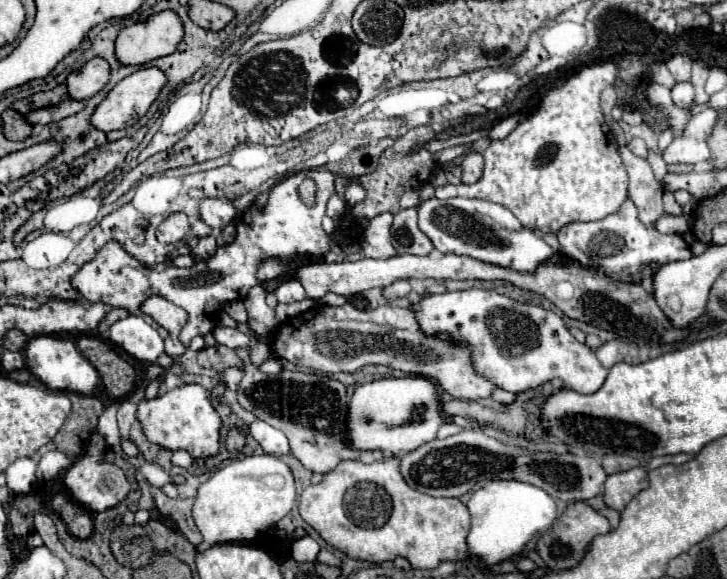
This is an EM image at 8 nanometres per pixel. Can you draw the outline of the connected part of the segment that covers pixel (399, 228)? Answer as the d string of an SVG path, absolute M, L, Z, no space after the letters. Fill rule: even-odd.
M407 208L395 214L391 226L391 242L399 254L427 256L433 250L431 240L417 228L417 208Z

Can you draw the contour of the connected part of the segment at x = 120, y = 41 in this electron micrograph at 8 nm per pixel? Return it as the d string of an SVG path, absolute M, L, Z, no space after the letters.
M165 10L147 18L145 22L137 22L137 24L123 28L115 40L115 56L119 64L123 66L141 66L145 62L151 62L155 58L175 52L181 38L183 38L183 26L181 26L179 16L171 10Z

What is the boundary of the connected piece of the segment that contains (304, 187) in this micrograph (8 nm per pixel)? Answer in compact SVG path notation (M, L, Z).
M306 178L299 186L299 194L307 206L313 206L315 204L315 183Z

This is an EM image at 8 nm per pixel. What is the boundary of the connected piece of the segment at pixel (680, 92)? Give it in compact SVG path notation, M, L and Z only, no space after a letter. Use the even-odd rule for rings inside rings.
M679 82L671 88L671 96L673 96L673 102L677 106L689 106L693 102L695 88L693 88L691 82Z

